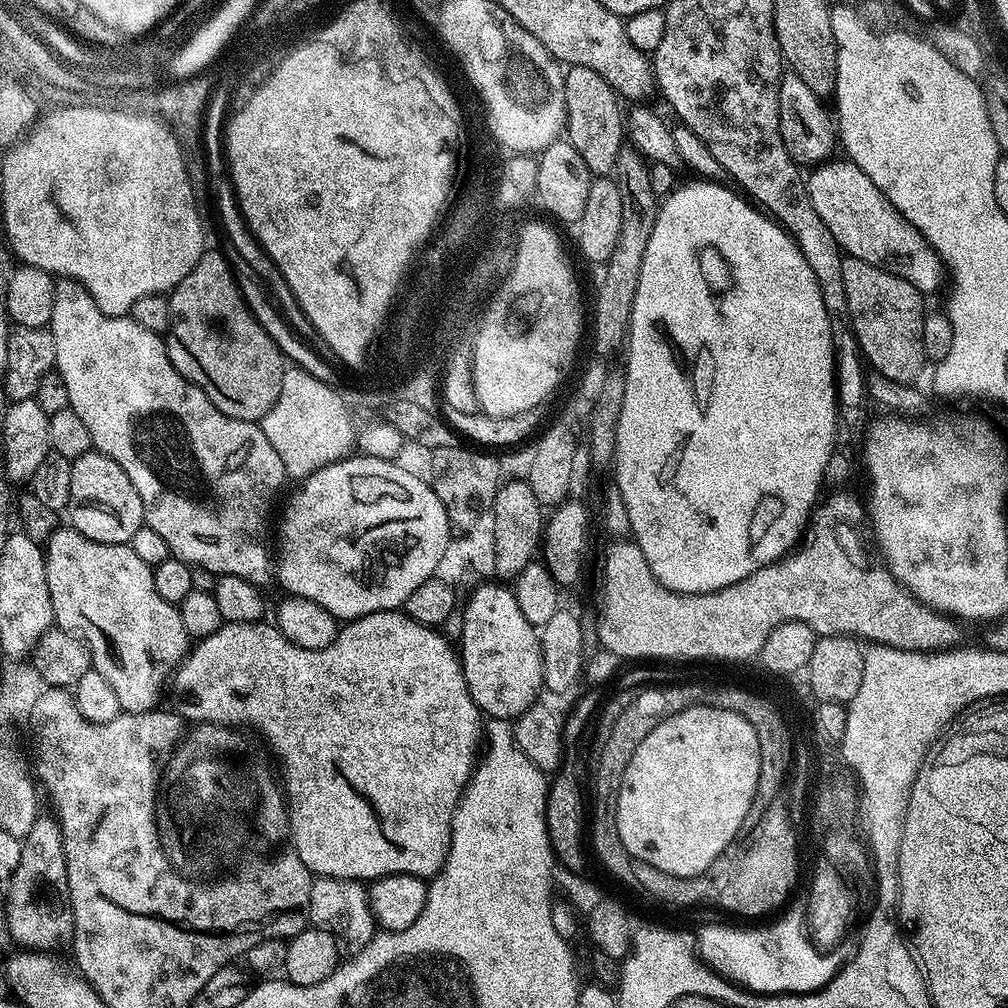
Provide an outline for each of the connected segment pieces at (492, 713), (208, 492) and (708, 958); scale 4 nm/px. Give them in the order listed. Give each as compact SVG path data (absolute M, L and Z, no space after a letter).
M480 582L476 589L468 596L468 605L462 608L464 614L464 625L462 626L462 634L458 641L458 655L460 664L464 668L464 677L466 678L466 686L470 690L470 694L474 698L474 702L480 707L481 713L485 717L495 718L497 720L511 721L513 718L523 714L526 709L534 703L537 703L539 692L544 688L544 675L542 674L542 650L540 649L540 638L537 629L533 628L530 622L526 622L526 618L522 614L522 609L518 607L518 602L514 598L511 587L500 584L484 584L488 582Z
M63 278L56 280L56 293L54 294L54 310L50 331L54 338L54 354L56 355L55 371L59 372L62 382L66 382L66 390L70 394L68 407L86 422L86 430L90 430L92 447L104 456L109 456L122 470L126 470L126 478L134 482L134 490L138 490L138 498L142 498L144 507L144 523L149 524L153 530L170 546L173 556L185 560L187 564L198 568L205 568L215 572L217 577L237 576L246 578L246 582L257 586L265 586L274 580L274 556L268 553L268 519L272 516L272 499L284 488L286 477L282 458L270 446L266 434L262 434L259 423L251 420L230 418L206 398L206 394L198 386L194 386L185 376L178 374L178 370L168 357L168 345L162 339L161 333L142 330L138 322L128 316L107 316L98 310L94 298L76 280Z
M795 895L791 902L785 907L782 915L776 922L762 928L734 928L722 924L708 924L698 932L698 942L696 948L698 954L708 967L730 981L746 989L757 992L760 995L800 995L802 993L812 993L817 988L824 988L830 979L830 972L827 972L826 965L821 964L826 956L820 952L819 948L810 937L806 929L808 924L808 913L810 902L808 898Z

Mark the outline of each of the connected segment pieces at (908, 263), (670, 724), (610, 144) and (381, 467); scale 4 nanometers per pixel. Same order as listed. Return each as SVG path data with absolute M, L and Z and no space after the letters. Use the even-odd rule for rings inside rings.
M847 158L836 159L815 165L806 176L810 202L818 210L818 218L826 222L830 234L834 234L847 255L898 274L898 278L906 278L919 292L931 294L940 284L940 272L942 276L938 253L856 164Z
M695 705L666 718L634 750L626 774L622 774L620 793L616 795L616 821L622 846L633 861L649 864L666 874L697 876L702 874L726 846L741 835L740 827L759 787L758 735L742 714Z
M574 64L564 73L564 97L568 115L566 138L572 143L574 150L582 154L593 177L611 177L626 144L626 116L622 110L620 113L618 93L608 85L606 78L594 74L594 70Z
M353 454L345 459L334 462L322 470L299 481L296 493L288 500L284 508L284 517L280 520L280 556L278 552L278 580L292 596L300 596L303 600L313 600L322 606L331 616L340 622L351 622L359 616L374 614L375 612L391 612L403 609L406 598L422 586L422 582L433 579L437 575L437 568L442 561L443 551L446 550L450 537L450 523L442 502L427 479L419 480L412 472L407 472L400 462L374 458L363 454Z

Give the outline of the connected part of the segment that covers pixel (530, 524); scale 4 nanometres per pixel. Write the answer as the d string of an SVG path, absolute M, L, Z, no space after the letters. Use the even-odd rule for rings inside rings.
M520 478L510 481L509 484L508 481L501 483L490 511L494 516L495 575L515 578L522 570L522 566L532 561L541 547L546 527L545 509L538 502L538 498L534 498L534 490L527 479Z

